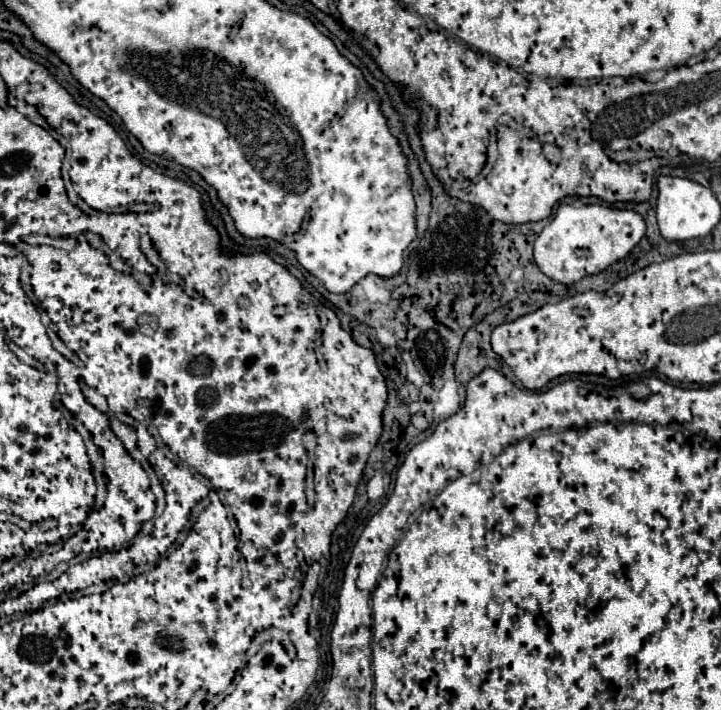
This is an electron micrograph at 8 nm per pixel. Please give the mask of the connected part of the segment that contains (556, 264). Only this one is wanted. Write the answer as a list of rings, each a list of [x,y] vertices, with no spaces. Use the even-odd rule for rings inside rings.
[[[560,205],[556,217],[542,229],[534,243],[534,261],[550,279],[572,285],[624,259],[644,237],[644,231],[644,219],[636,211],[604,205]]]

